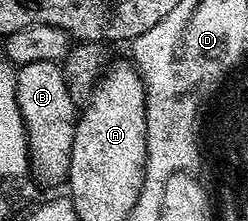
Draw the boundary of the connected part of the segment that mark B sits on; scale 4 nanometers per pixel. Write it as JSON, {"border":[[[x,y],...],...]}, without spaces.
{"border":[[[32,61],[16,71],[16,101],[26,126],[26,148],[30,150],[30,173],[39,184],[65,184],[70,174],[76,108],[68,93],[64,73],[58,63]]]}

